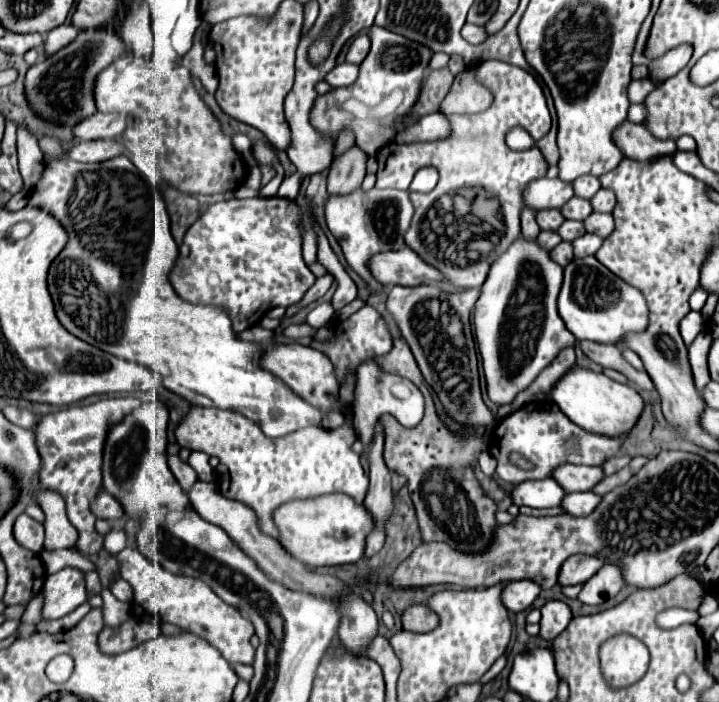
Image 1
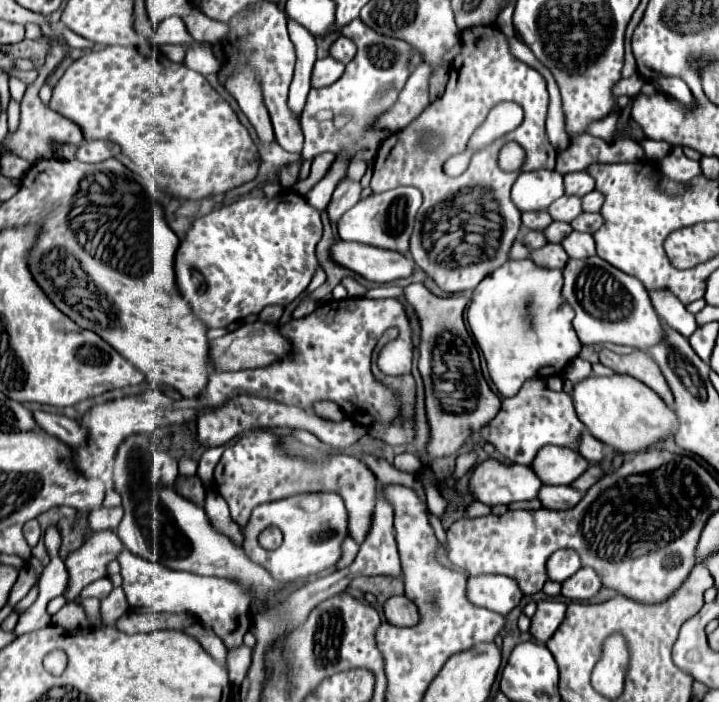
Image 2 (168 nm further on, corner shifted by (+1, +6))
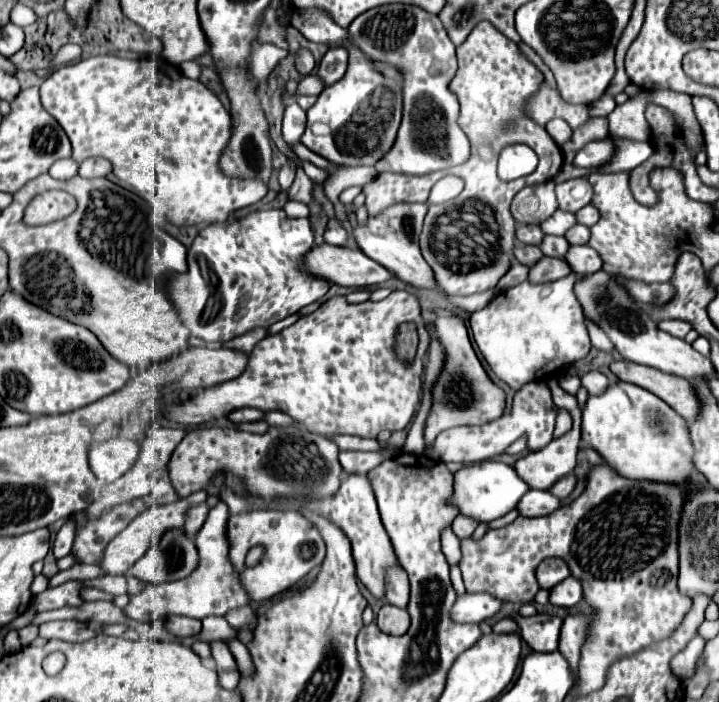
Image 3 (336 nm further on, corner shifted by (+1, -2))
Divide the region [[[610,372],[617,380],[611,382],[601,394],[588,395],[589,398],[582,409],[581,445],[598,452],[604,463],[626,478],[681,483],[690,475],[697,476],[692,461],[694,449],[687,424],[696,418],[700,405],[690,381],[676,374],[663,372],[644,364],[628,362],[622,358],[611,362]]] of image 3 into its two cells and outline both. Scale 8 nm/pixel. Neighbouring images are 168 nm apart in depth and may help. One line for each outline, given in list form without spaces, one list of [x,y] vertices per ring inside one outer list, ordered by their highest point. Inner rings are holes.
[[[622,358],[611,362],[610,372],[618,381],[635,384],[661,398],[676,414],[682,416],[687,424],[699,413],[698,399],[686,378]]]
[[[611,382],[601,394],[590,396],[582,409],[581,440],[582,446],[592,448],[611,466],[615,472],[631,479],[650,479],[654,482],[681,483],[690,475],[697,476],[692,461],[694,454],[691,437],[686,421],[676,414],[671,406],[661,398],[629,382]]]

